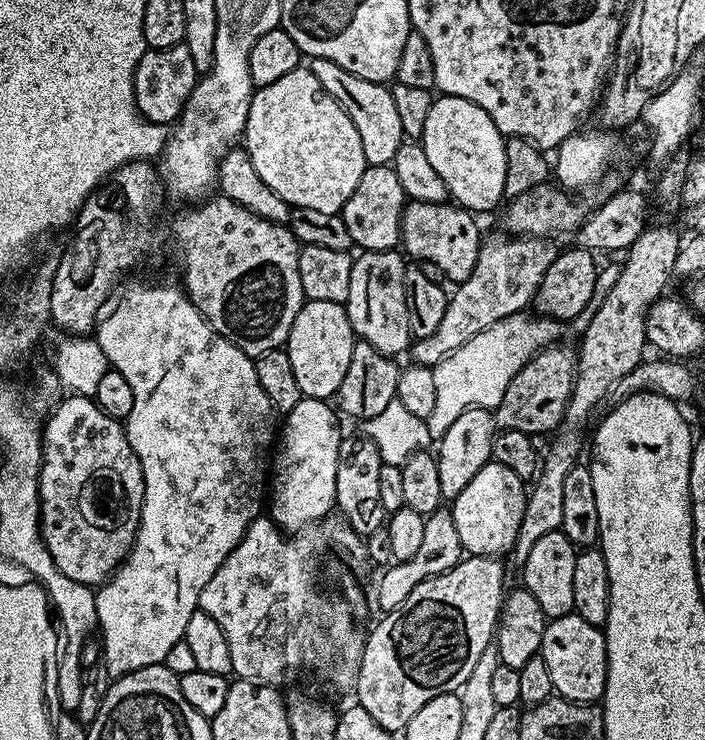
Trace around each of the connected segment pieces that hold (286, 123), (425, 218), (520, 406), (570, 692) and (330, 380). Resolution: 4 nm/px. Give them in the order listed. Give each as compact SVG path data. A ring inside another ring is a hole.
M307 66L290 70L290 74L278 78L278 82L270 82L270 86L262 86L253 91L242 144L247 151L250 162L254 162L254 170L258 170L262 182L266 182L266 186L270 186L270 190L274 190L274 194L278 194L278 198L285 200L292 208L319 210L321 214L343 213L350 194L354 194L354 186L358 186L358 178L362 178L365 168L369 167L366 162L366 154L362 154L362 138L358 138L358 130L354 130L354 122L350 122L346 110L342 110L342 106L338 106L338 102L333 96L326 94L326 90L322 90L322 82L318 82L318 78L314 78L314 74Z
M408 200L400 223L400 244L409 257L413 256L413 261L434 262L437 273L441 277L444 275L445 281L459 282L470 278L478 262L482 235L480 236L480 228L476 225L476 220L477 217L468 209L452 202L435 204Z
M564 346L545 348L533 360L526 362L526 366L508 381L506 394L501 396L494 411L484 406L469 406L465 412L458 414L458 418L450 422L450 430L442 434L434 448L438 462L438 479L442 482L445 501L455 500L457 494L466 488L466 482L470 482L470 478L474 478L474 474L478 474L478 470L482 470L482 466L492 460L492 439L498 431L496 420L504 428L513 428L529 434L548 431L551 433L559 429L572 393L572 380L576 376L573 349L560 347ZM492 412L496 412L496 416Z
M575 614L551 617L545 623L538 654L546 662L546 670L550 670L550 679L556 687L557 697L574 700L578 704L603 701L608 651L606 638L597 625L586 622L586 618Z
M310 300L300 307L286 347L290 354L290 366L294 366L294 378L298 382L301 397L327 401L335 397L342 386L342 378L346 378L353 343L354 333L345 305Z

